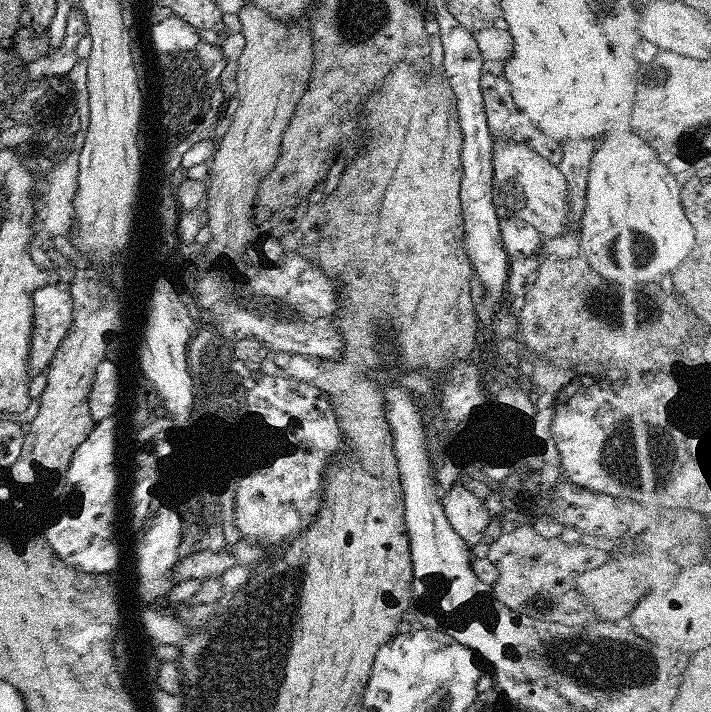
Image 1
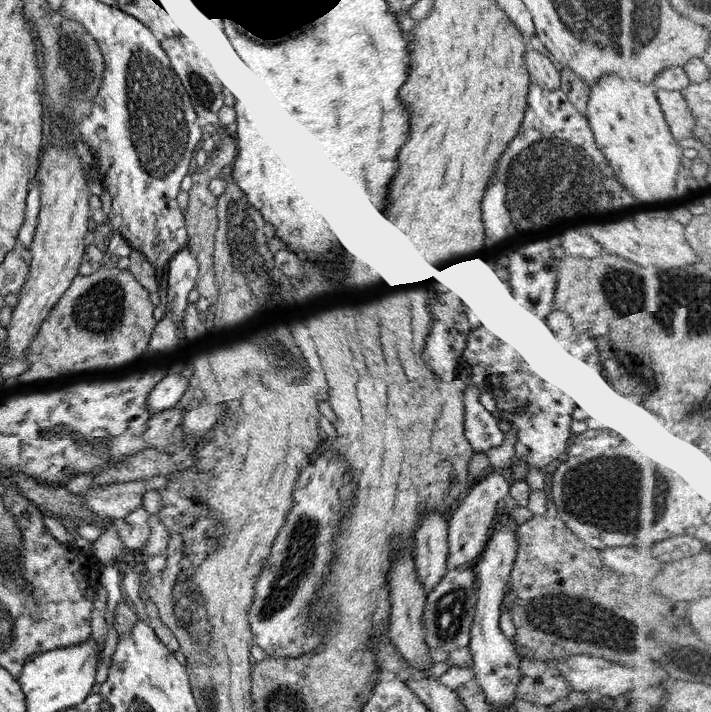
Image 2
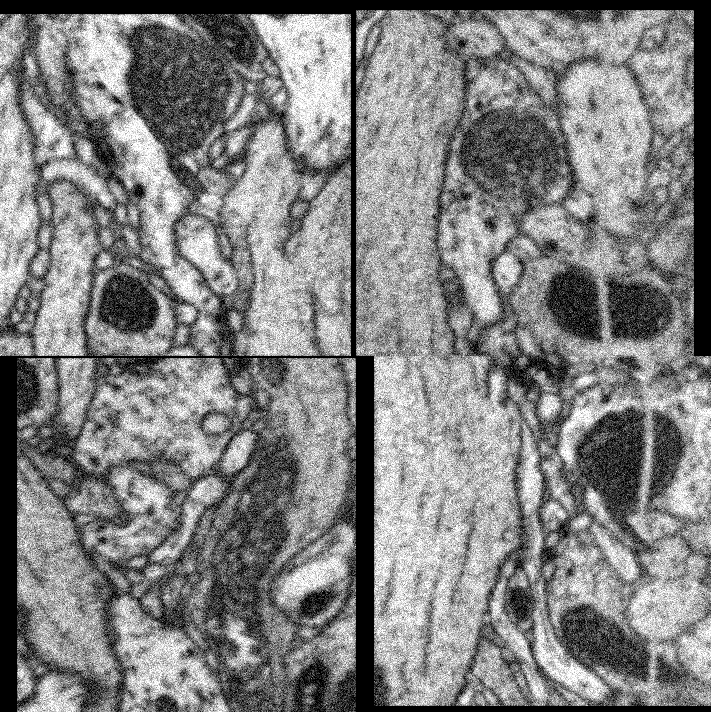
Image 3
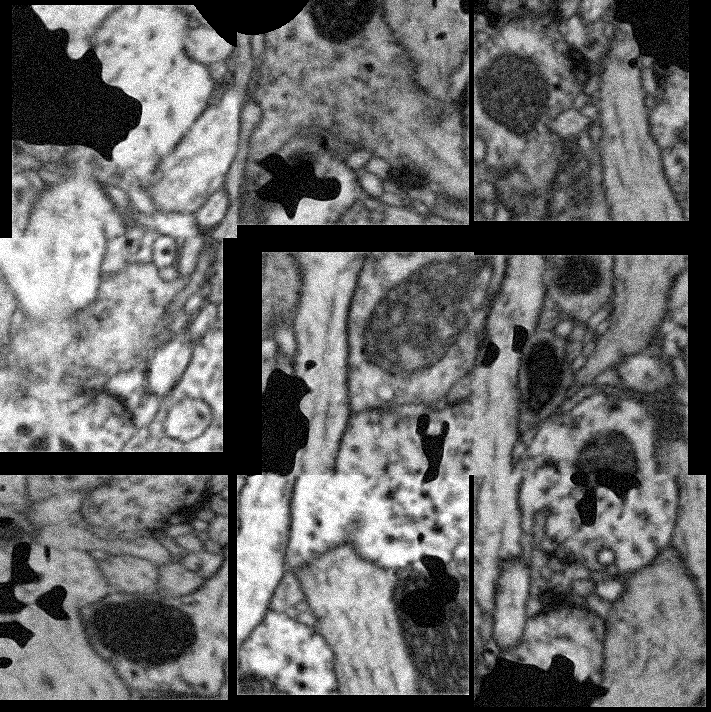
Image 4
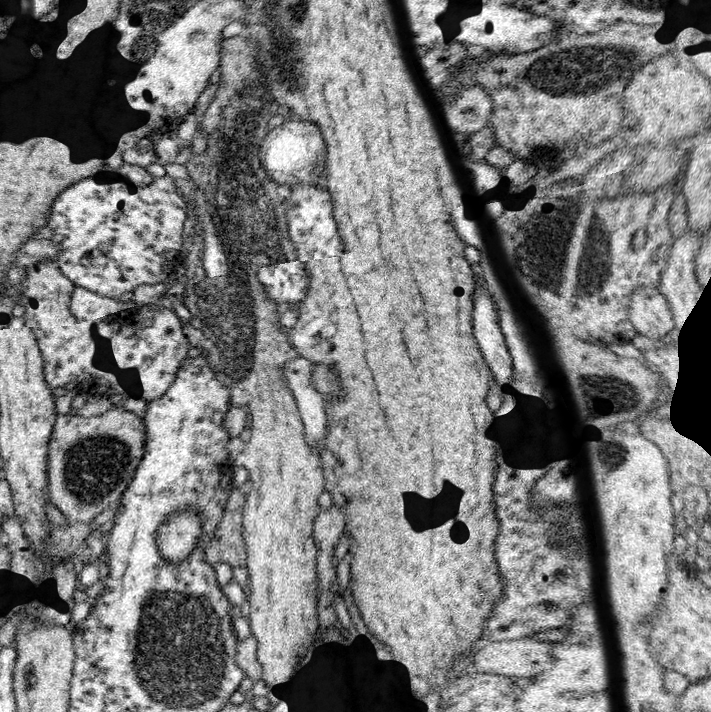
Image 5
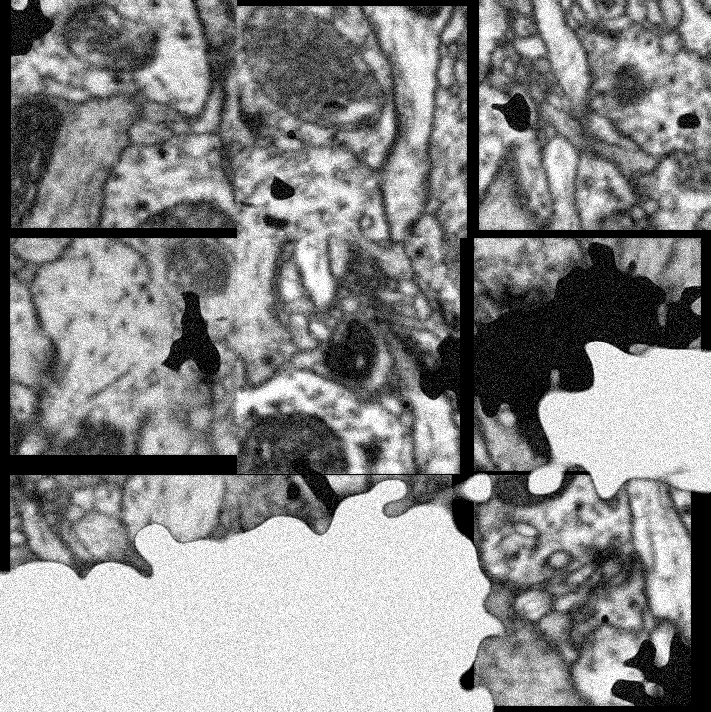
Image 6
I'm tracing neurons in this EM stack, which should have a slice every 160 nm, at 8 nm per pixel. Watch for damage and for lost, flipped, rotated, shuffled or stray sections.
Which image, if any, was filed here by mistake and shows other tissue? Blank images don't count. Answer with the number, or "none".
none

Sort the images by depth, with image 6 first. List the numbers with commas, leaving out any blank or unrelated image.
6, 4, 1, 5, 3, 2

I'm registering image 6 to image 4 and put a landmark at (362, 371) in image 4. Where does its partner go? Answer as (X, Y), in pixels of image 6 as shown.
(367, 120)

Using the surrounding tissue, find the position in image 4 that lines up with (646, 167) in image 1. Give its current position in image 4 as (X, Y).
(57, 179)

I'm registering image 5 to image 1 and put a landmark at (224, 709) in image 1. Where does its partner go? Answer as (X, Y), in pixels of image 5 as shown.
(257, 6)

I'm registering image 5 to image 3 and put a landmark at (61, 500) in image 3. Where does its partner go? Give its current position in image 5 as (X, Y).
(54, 243)

